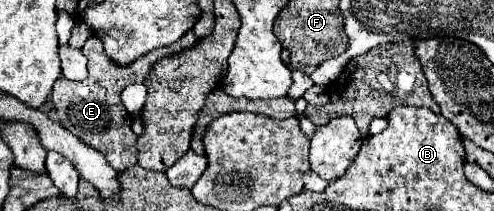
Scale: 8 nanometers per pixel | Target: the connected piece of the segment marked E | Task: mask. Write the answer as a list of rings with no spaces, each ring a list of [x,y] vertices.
[[[187,31],[179,41],[173,45],[165,45],[159,49],[153,49],[151,53],[139,57],[139,61],[133,61],[131,65],[117,65],[111,57],[107,57],[103,49],[103,41],[97,35],[91,35],[83,47],[85,57],[89,59],[89,77],[85,81],[67,81],[67,79],[57,79],[53,85],[53,105],[59,115],[59,121],[63,127],[67,127],[81,143],[97,149],[99,153],[105,155],[107,163],[115,171],[129,169],[131,165],[137,163],[137,153],[135,153],[135,133],[131,131],[131,115],[123,109],[119,93],[129,85],[129,83],[143,83],[151,67],[165,55],[179,53],[181,49],[189,49],[195,45],[195,33]]]

